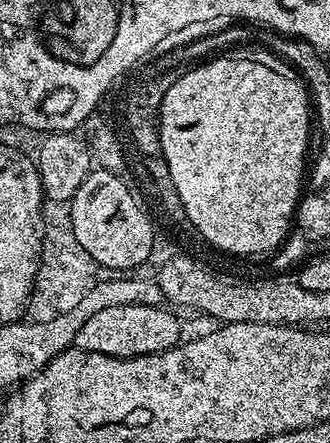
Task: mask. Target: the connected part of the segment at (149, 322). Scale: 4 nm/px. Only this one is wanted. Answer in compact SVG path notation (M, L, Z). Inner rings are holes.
M121 304L117 308L101 308L101 312L89 316L77 332L75 346L85 352L101 352L114 358L136 358L146 354L160 354L179 345L179 322L163 306L145 304Z

